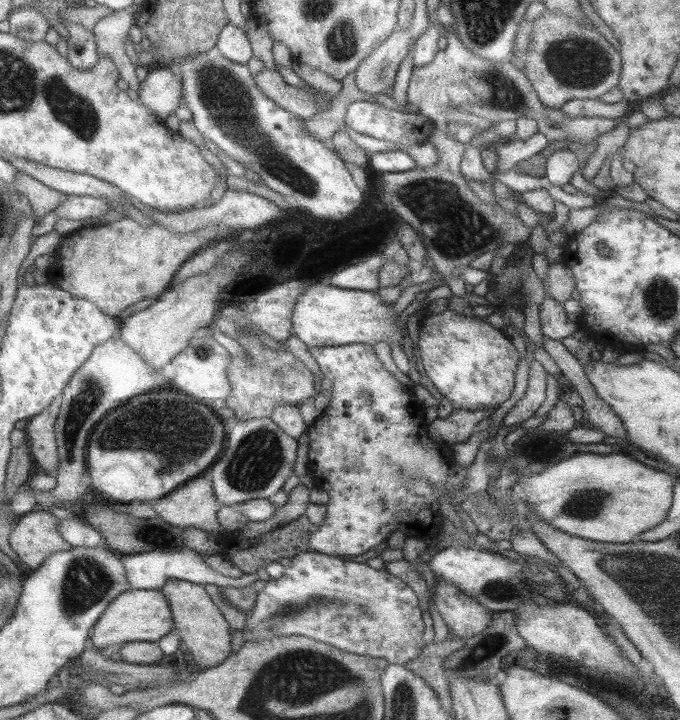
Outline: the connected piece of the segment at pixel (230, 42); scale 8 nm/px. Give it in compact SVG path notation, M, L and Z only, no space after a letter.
M229 23L222 28L216 47L228 60L233 60L240 64L247 64L253 57L251 42L247 34L244 33L244 30L240 30L238 26L234 26L234 24Z

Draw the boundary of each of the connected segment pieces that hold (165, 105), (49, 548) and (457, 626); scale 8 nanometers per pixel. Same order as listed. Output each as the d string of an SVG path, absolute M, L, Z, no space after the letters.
M169 67L149 72L137 88L139 102L147 109L154 110L156 116L159 116L163 121L176 110L178 104L180 104L180 100L183 99L182 93L181 78L179 77L179 74L175 74Z
M41 508L20 516L9 536L10 546L19 562L37 569L48 555L73 547L60 536L58 521L58 518Z
M437 578L438 584L433 588L433 600L437 609L440 611L444 622L451 628L452 635L463 639L470 639L481 634L486 630L492 622L492 617L495 611L491 611L483 604L477 602L476 599L469 597L461 588L452 583L445 583L442 579Z

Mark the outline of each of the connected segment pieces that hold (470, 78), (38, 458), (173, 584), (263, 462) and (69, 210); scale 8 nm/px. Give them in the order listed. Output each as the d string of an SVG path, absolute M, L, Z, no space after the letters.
M454 32L447 35L447 47L439 50L431 63L413 68L406 90L406 100L408 103L418 105L418 113L447 135L449 134L447 122L450 119L451 108L459 108L495 123L527 116L537 122L539 131L548 141L566 140L568 145L576 148L580 147L580 142L591 142L600 134L611 131L619 122L600 116L569 118L567 114L563 114L561 108L544 106L524 71L510 61L493 63L482 59L481 56L466 48Z
M61 396L56 397L48 408L30 419L26 431L33 461L39 466L40 472L48 476L56 475L60 469L55 425L61 408L61 400Z
M168 578L159 591L163 592L170 605L175 628L179 631L181 641L190 649L188 658L194 667L202 670L219 665L232 654L233 636L228 621L202 585Z
M252 419L238 421L232 431L227 433L224 448L215 463L208 468L208 475L220 506L237 508L240 503L251 499L270 499L274 494L281 494L283 484L293 475L296 462L298 441L286 435L271 419Z
M67 194L61 206L57 206L54 211L58 214L58 221L61 218L82 220L84 217L102 216L112 210L111 204L104 198Z

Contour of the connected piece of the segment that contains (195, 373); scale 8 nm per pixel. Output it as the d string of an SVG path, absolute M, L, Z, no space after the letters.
M197 333L190 339L189 345L171 362L175 371L174 384L178 390L188 392L190 396L196 396L196 398L208 398L208 400L226 398L232 390L226 374L226 364L230 360L232 356L219 342L210 335L207 337L204 333Z

